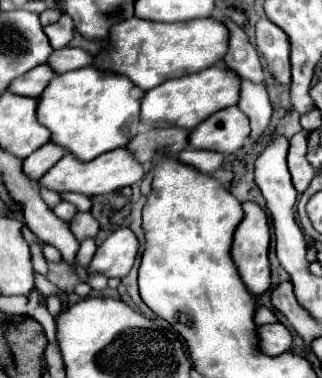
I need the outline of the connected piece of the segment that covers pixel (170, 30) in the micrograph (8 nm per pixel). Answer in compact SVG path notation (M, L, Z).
M129 17L113 25L109 45L99 53L97 67L127 75L143 91L149 91L169 79L203 71L217 65L229 47L229 29L221 19L203 17L181 23L153 23L139 17Z

